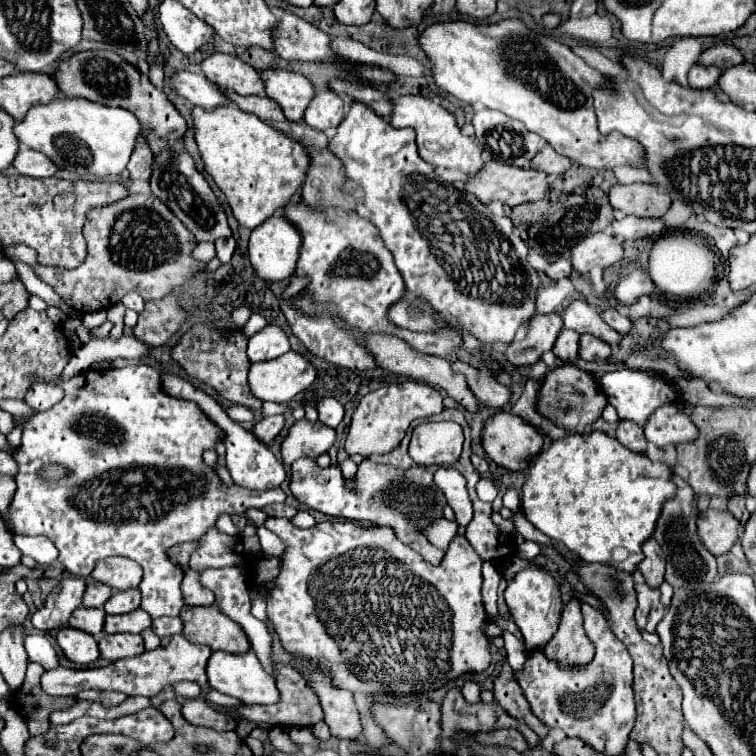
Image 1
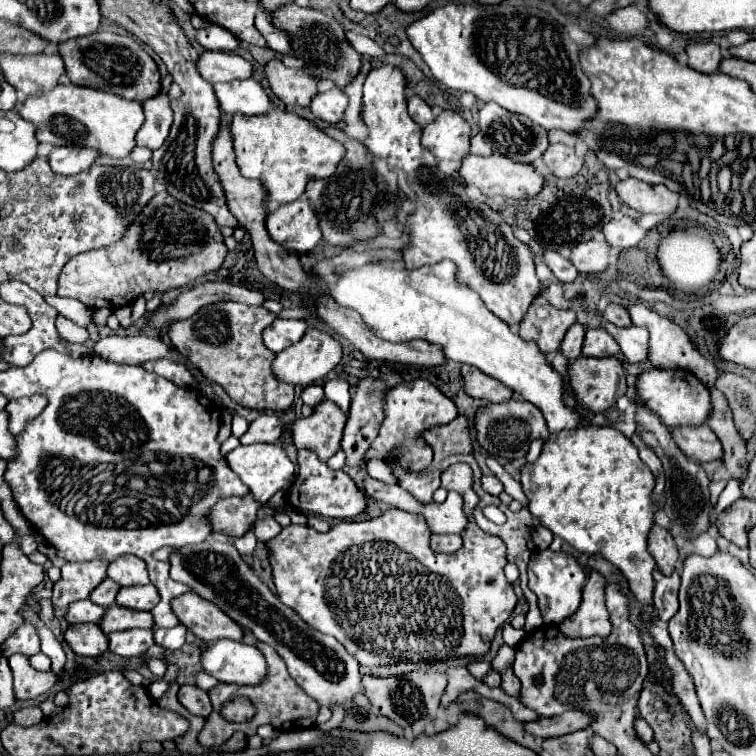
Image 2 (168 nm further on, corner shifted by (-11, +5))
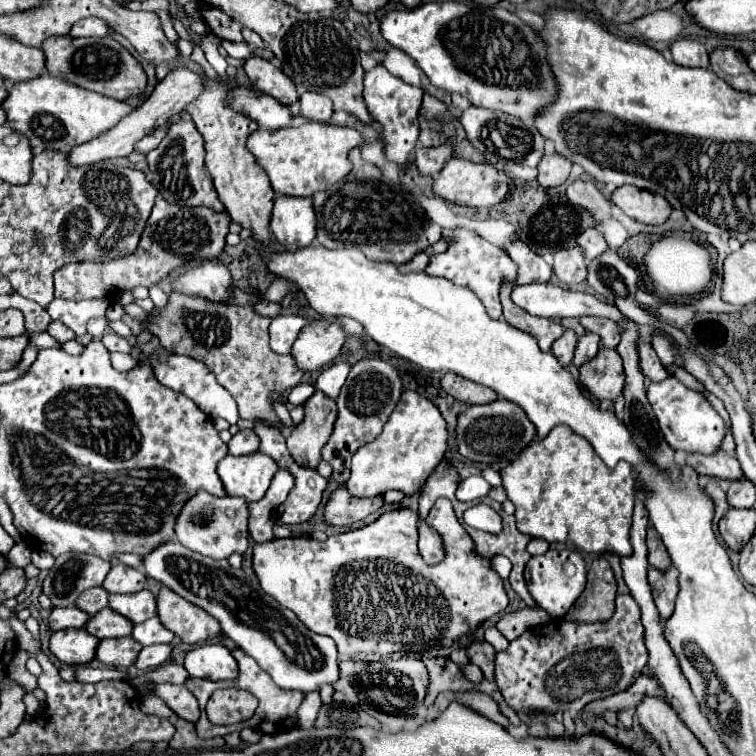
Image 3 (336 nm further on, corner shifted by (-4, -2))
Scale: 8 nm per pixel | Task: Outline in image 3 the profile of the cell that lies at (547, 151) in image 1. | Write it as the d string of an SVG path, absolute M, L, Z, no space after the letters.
M559 153L543 155L539 163L539 183L543 187L559 187L567 181L571 173L571 161Z

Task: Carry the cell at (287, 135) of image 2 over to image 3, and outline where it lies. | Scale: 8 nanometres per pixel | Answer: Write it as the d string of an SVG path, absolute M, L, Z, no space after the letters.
M309 121L299 127L289 125L277 131L257 129L249 135L247 149L249 153L253 153L255 163L263 167L263 171L269 175L271 187L277 195L311 197L317 191L329 189L333 183L341 181L351 171L347 153L349 149L359 147L361 143L361 133L351 127Z

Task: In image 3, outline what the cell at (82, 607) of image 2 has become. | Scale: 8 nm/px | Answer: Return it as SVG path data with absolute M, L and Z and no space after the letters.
M65 607L65 609L53 609L51 617L49 617L49 627L51 631L59 631L59 629L69 629L69 627L85 627L85 623L89 621L89 615L77 607Z

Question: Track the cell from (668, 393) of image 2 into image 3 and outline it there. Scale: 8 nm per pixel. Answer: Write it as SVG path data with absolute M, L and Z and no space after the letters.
M667 377L661 383L651 383L649 385L647 399L653 407L653 413L659 421L659 427L661 427L663 435L665 435L665 441L673 449L713 453L721 447L721 441L725 437L725 423L701 393L697 393L693 389L687 389L675 377Z

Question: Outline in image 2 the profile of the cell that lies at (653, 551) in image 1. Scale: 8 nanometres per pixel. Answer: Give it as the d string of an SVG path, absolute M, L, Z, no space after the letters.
M654 524L648 532L648 550L654 556L660 572L664 572L666 576L674 572L678 562L678 546L668 530Z

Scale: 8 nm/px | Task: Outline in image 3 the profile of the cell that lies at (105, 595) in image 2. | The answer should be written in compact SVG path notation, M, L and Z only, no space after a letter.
M93 587L93 589L85 591L85 593L81 593L75 605L77 605L81 611L85 611L85 613L95 615L95 613L99 613L99 611L107 605L107 597L109 597L109 595L103 591L103 587Z

